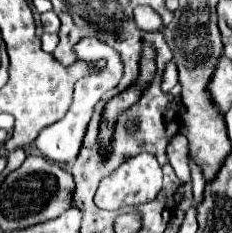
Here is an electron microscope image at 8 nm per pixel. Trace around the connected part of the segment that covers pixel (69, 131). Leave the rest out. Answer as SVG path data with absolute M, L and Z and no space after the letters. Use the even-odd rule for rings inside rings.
M85 37L85 39L75 47L75 53L79 55L79 59L85 59L85 61L89 63L91 73L85 75L85 77L81 77L81 79L75 83L73 105L71 105L71 109L67 111L67 115L65 115L61 121L53 123L51 127L43 129L43 131L39 133L39 137L37 137L37 141L35 141L35 145L37 145L37 149L41 151L43 157L47 157L47 159L51 159L51 161L59 164L66 163L69 165L72 165L76 161L77 155L79 155L79 149L81 149L81 145L83 145L83 137L85 137L85 131L87 131L87 125L89 125L89 121L91 121L91 115L93 115L95 105L97 105L99 99L103 97L103 93L107 93L109 89L117 87L119 81L121 81L121 77L123 77L123 61L121 61L121 55L119 55L111 45L107 45L105 41ZM95 61L105 61L105 65L103 65L101 71L93 69L93 63L95 63Z

